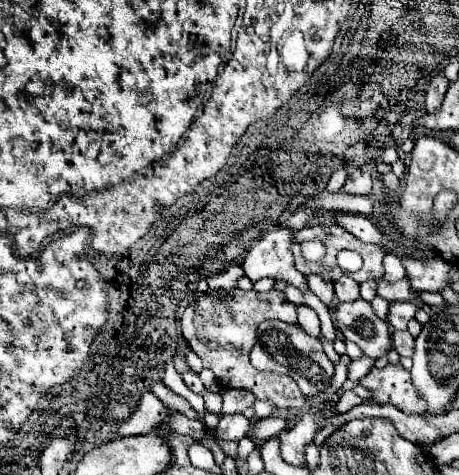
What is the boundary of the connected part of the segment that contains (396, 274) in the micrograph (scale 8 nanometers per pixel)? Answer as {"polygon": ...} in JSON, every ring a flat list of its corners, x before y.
{"polygon":[[388,253,388,255,384,257,384,269,386,269,384,279,386,279,388,283,396,283,396,281,402,281,402,279,406,277,406,269,402,267,402,263,396,259,394,253]]}

